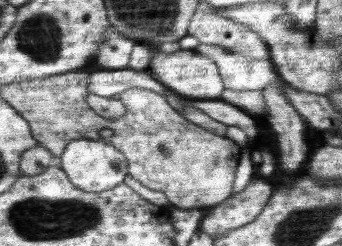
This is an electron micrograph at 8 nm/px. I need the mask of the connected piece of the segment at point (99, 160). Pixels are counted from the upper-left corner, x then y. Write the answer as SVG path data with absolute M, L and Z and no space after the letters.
M79 139L67 143L62 155L59 155L56 164L68 176L72 185L84 191L106 191L124 183L128 175L128 162L126 156L116 147L111 145L110 141Z

